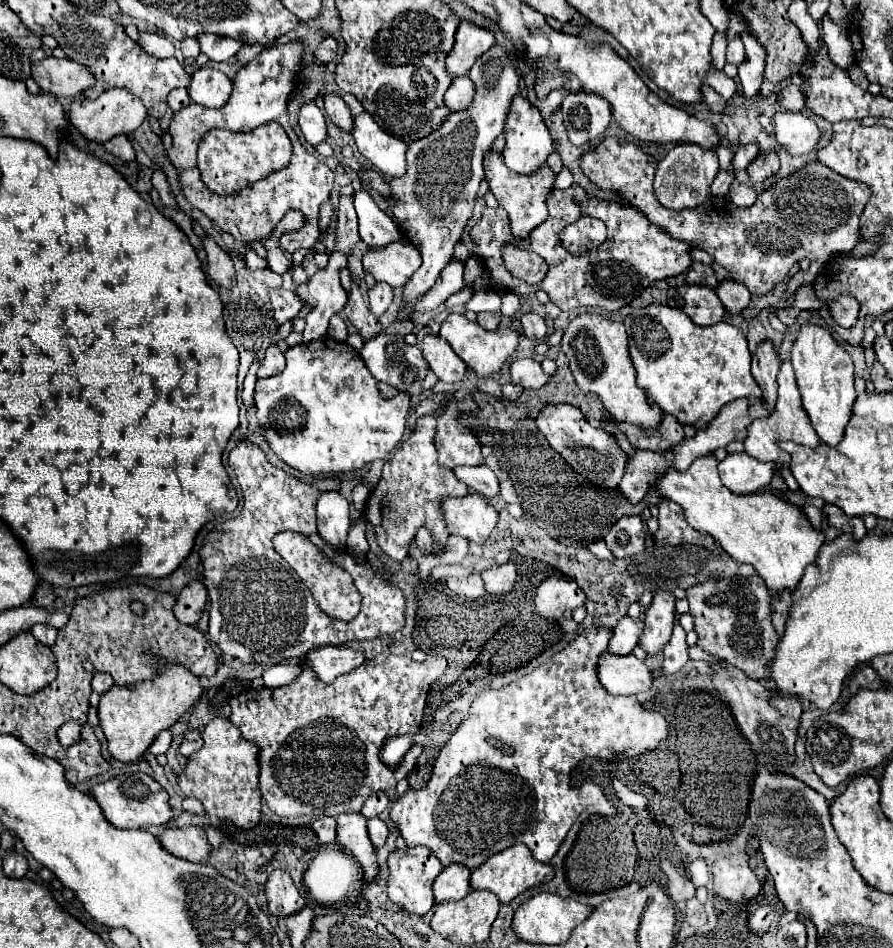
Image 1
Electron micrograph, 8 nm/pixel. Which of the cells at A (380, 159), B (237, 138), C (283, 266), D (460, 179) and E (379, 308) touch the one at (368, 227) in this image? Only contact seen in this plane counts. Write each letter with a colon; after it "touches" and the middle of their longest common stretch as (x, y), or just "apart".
A: apart
B: apart
C: apart
D: touches (395, 222)
E: apart

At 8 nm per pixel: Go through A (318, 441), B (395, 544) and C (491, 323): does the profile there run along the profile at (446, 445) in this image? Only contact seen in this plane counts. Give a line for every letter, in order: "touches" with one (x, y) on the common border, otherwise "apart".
A: touches (406, 424)
B: touches (433, 437)
C: apart

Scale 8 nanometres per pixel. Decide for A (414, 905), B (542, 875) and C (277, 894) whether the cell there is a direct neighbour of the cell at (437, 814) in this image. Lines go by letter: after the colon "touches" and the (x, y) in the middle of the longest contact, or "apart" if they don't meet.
A: touches (430, 850)
B: touches (510, 847)
C: apart

